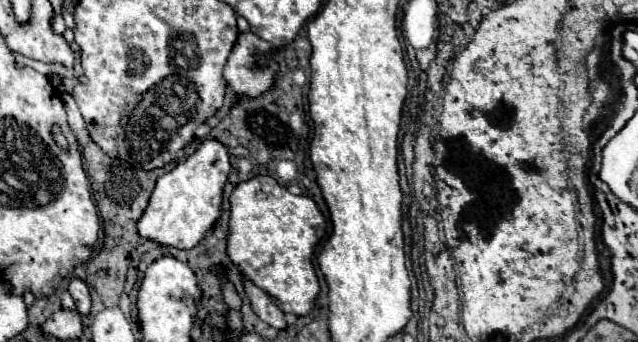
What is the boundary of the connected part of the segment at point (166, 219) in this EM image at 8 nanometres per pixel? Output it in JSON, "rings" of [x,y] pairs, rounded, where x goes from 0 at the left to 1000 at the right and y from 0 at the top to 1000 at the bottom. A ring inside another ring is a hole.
{"rings":[[[337,406],[318,412],[303,453],[246,523],[234,599],[215,646],[218,687],[246,716],[277,728],[306,722],[346,629],[350,541],[356,529],[359,494],[362,482],[356,430]]]}

